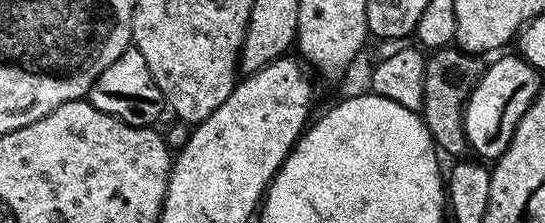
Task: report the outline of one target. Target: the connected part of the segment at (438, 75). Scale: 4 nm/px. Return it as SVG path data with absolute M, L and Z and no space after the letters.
M459 48L434 50L426 59L424 99L421 106L426 128L436 144L437 151L444 153L445 150L448 154L456 154L452 156L467 155L470 147L464 131L464 108L468 97L484 74L485 59L475 54L467 54Z

